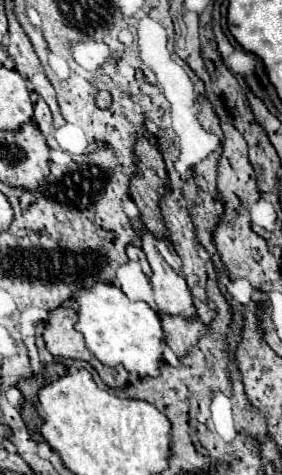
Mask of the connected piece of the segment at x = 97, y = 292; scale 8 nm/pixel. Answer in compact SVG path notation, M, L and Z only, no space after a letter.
M95 283L91 289L77 289L71 301L77 307L75 329L83 333L87 349L101 363L111 367L123 365L127 371L139 375L159 375L159 365L163 361L163 329L159 315L145 301L127 299L127 295L111 283Z

